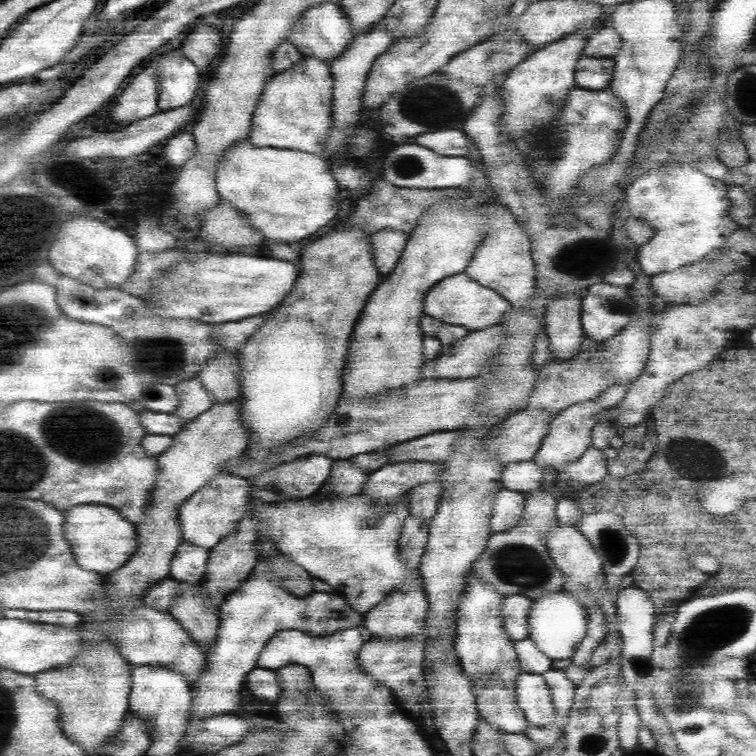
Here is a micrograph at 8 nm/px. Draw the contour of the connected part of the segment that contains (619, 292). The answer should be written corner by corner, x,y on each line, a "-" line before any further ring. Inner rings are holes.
594,284
592,288
588,288
584,292
582,330
588,340
604,342
604,340
620,334
626,326
630,326
630,322
634,320
632,314
636,314
640,310
642,310
640,302
638,302
638,298
632,296
630,288
620,288
620,286
612,286
612,284

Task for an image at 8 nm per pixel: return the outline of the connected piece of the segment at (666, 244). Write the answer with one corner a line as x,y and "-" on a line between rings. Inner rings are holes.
694,166
652,170
630,182
624,194
628,214
658,230
636,254
636,262
648,276
702,262
702,258
708,258
712,252
724,250
728,236
738,230
738,226
730,222
730,190
726,188
726,182
718,182

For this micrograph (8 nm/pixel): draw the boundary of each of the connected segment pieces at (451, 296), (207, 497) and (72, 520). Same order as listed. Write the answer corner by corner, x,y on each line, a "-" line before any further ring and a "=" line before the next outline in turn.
460,272
450,278
444,278
434,288
430,288
430,292
424,298
424,312
426,312
426,316
440,320
442,324
454,324
454,326
468,328
470,332
480,332
480,330
498,326
504,320
502,316
508,314
510,304
512,302
508,302
496,290
482,286
476,280
472,280
466,272
=
216,474
204,488
200,488
196,494
192,494
180,508
178,508
178,526
182,532
182,538
194,546
200,548
216,548
226,536
232,536
238,532
240,522
250,516
254,494
254,484
250,484
248,478
242,476
230,476
230,474
=
82,504
66,510
62,528
68,544
72,546
72,554
76,556
76,564
90,572
116,572
138,552
138,534
134,532
134,524
114,508
106,508
102,504

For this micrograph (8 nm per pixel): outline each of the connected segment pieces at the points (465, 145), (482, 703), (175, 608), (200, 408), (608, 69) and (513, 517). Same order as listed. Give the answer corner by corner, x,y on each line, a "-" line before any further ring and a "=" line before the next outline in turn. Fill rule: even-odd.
436,130
436,132
430,132
430,134
416,134
416,136
412,136
412,142
426,146
440,156
472,158
472,156
468,156
472,152
472,148
470,148
472,142
460,130
=
486,676
472,684
478,712
482,714
486,724
498,728
502,734
526,734
526,730
530,730
528,718
524,716
516,702
518,682
504,684
496,676
494,680
=
178,582
182,594
168,608
168,612
182,624
182,628
192,634
192,640
208,654
208,650
216,644
218,628
220,628
220,610
216,606
208,606
210,598
200,594
198,584
=
198,378
176,382
174,388
178,392
180,404
178,404
178,408
172,414
178,416
178,420
182,420
184,426
190,424
200,414
208,412
216,404
212,394
202,386
202,382
=
584,56
578,60
574,84
576,88
582,90
594,90
594,92
606,90
614,80
614,68
616,68
614,58
608,60
608,58
=
502,488
496,494
494,512
490,516
492,534
506,532
506,530
518,526
524,520
524,512
526,512
526,496
516,490

